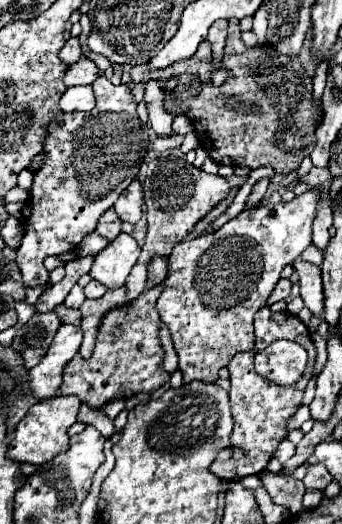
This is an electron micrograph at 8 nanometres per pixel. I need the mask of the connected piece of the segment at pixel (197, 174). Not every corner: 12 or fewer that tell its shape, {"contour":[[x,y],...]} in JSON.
{"contour":[[182,156],[148,162],[148,234],[126,286],[128,302],[154,256],[170,256],[226,198],[222,176]]}

